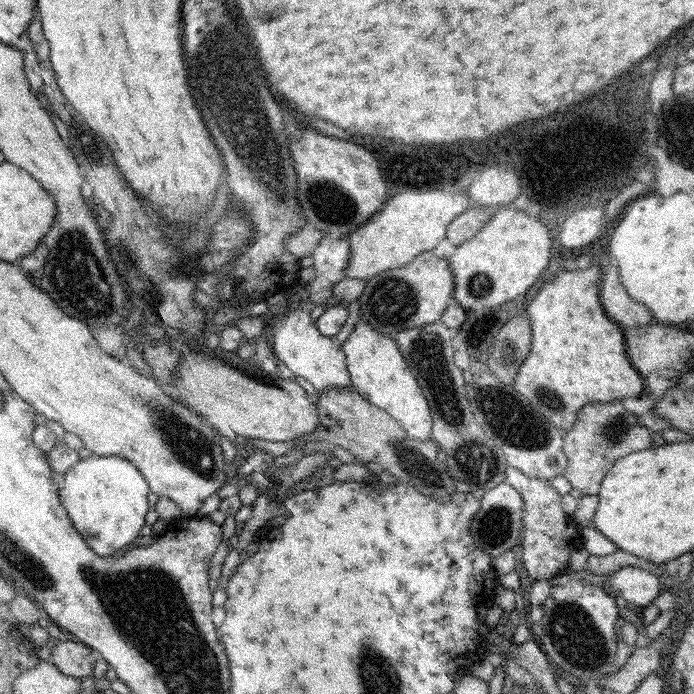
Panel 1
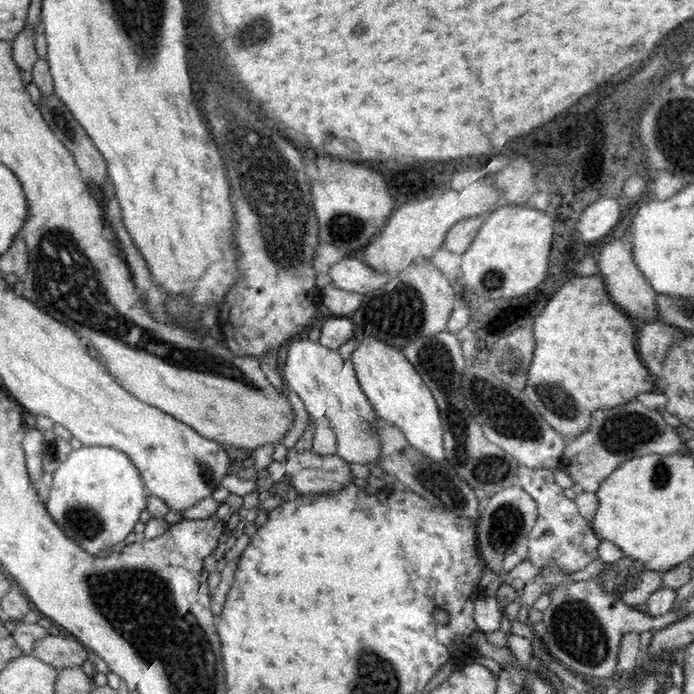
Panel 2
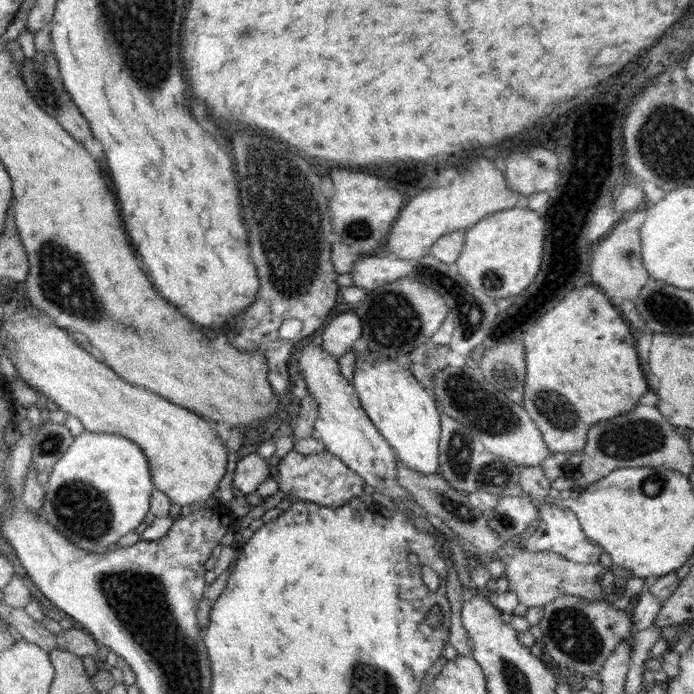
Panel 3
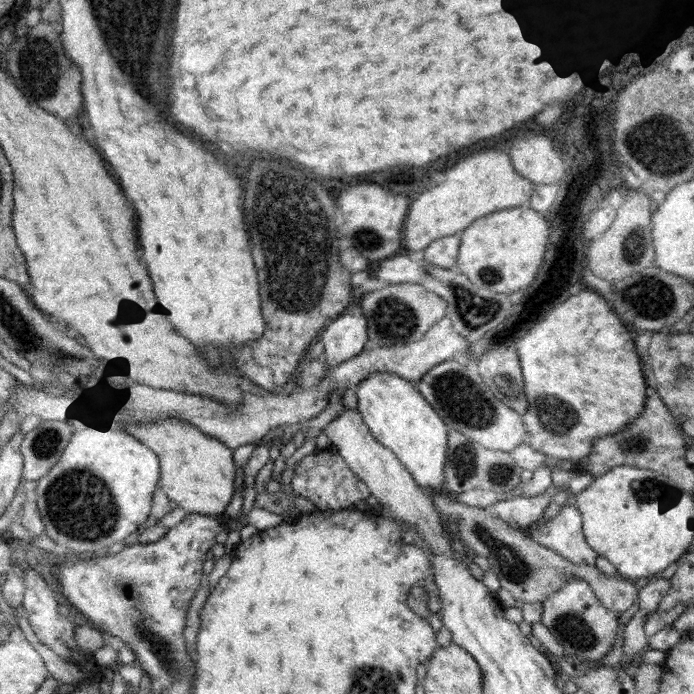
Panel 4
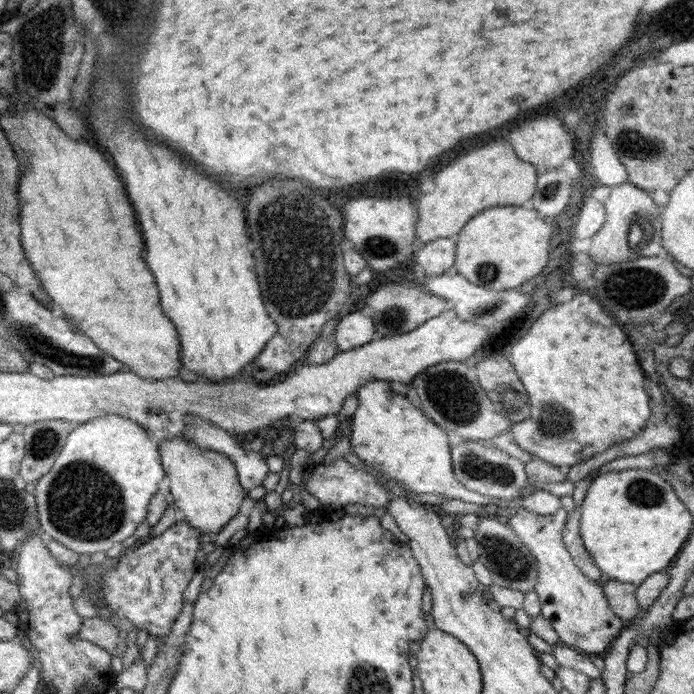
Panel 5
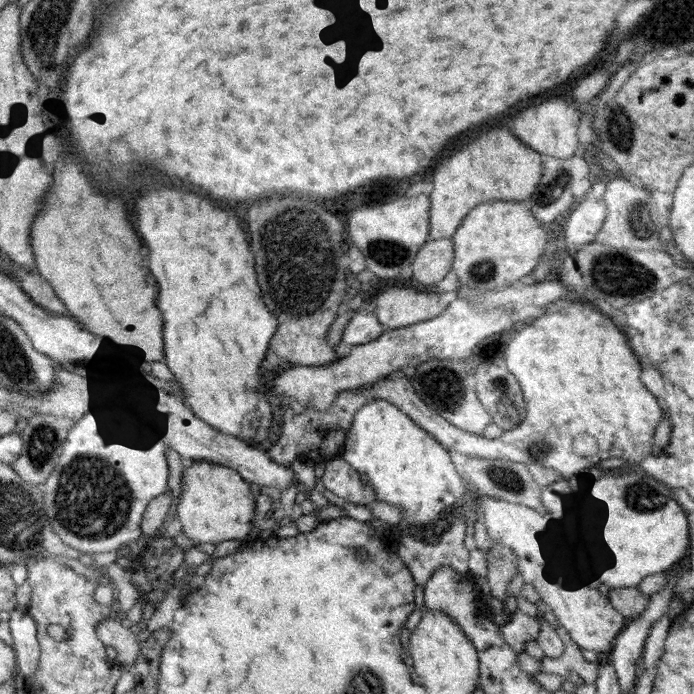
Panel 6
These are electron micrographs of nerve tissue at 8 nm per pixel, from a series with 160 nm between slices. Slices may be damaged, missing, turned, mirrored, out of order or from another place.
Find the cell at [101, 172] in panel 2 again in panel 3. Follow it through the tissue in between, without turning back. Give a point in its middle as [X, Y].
[42, 76]

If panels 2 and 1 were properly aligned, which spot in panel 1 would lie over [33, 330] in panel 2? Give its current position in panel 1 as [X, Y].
[41, 331]

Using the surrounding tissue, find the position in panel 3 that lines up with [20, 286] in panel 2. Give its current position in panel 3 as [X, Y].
[24, 281]

